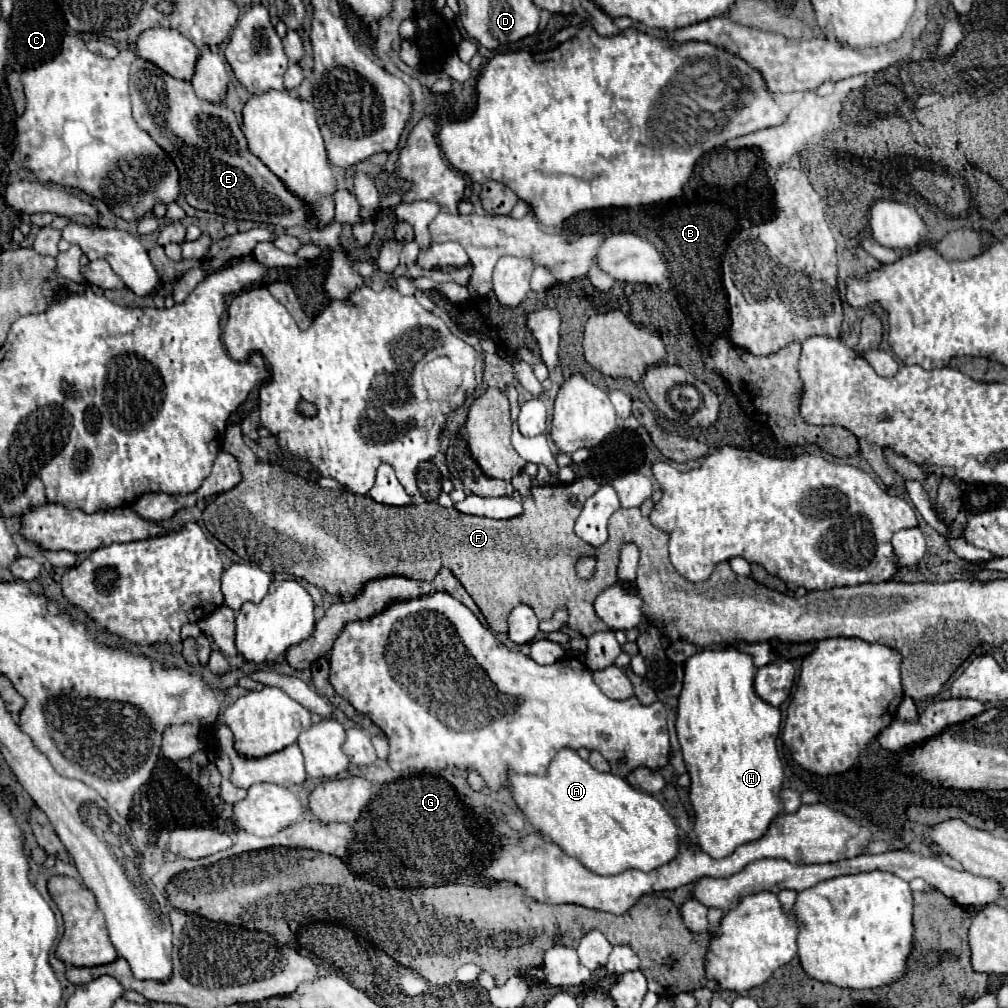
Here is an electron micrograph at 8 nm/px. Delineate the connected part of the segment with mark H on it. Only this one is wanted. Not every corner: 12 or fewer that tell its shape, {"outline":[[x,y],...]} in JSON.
{"outline":[[736,648],[684,666],[676,732],[710,858],[784,812],[782,718]]}

